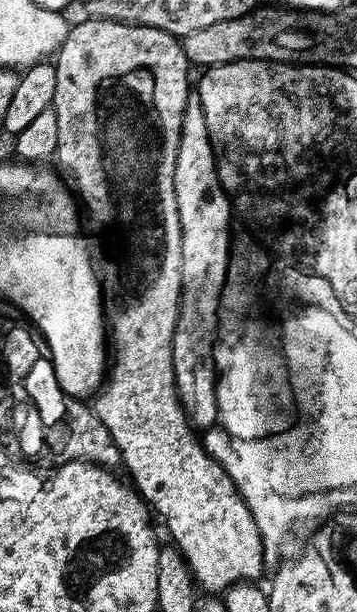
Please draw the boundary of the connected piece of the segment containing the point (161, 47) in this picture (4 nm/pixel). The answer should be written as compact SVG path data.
M87 17L84 20L84 23L79 23L76 27L74 24L68 30L65 41L60 45L53 59L53 66L57 73L57 89L53 104L53 110L57 113L57 149L54 158L59 159L60 165L58 164L58 166L61 168L62 174L69 180L74 194L81 200L82 206L85 208L86 222L87 219L91 222L96 237L103 242L103 252L97 255L97 274L105 304L105 323L109 328L111 360L105 382L94 396L96 399L95 403L93 402L93 410L97 417L105 423L105 428L109 429L109 433L112 434L113 441L116 442L117 449L120 450L122 466L127 467L128 473L131 474L129 476L130 482L143 496L148 508L158 518L160 515L167 522L167 531L171 534L170 542L178 547L179 552L183 554L187 564L191 567L191 574L195 576L196 584L204 592L222 593L235 583L262 580L265 564L263 562L263 538L253 521L253 513L249 513L241 493L235 488L235 483L227 475L225 468L203 448L200 436L191 420L188 419L187 413L183 409L183 403L179 400L179 391L175 388L173 337L181 314L183 279L181 277L181 217L177 213L177 193L173 193L173 169L177 165L177 145L181 141L181 121L185 113L185 105L193 93L192 68L189 66L189 60L183 51L182 42L176 36L165 33L161 29L142 27L136 23L122 23L112 19Z

